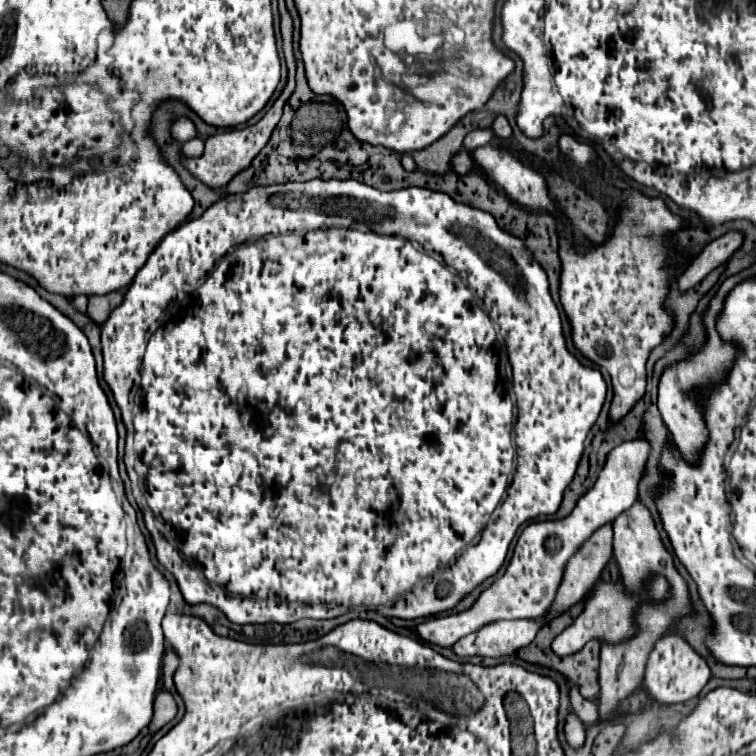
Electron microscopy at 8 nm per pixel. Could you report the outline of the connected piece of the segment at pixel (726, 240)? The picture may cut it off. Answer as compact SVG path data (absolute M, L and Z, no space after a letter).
M728 231L726 235L714 239L704 247L704 251L694 257L694 261L684 269L684 273L678 277L678 289L686 291L694 285L698 285L710 271L714 271L718 265L726 263L736 249L740 249L744 243L744 233L740 231Z

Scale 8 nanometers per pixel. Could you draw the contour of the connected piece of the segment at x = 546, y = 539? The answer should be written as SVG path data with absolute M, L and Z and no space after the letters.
M570 513L564 519L532 521L520 533L514 555L506 567L506 573L496 579L488 589L480 593L476 603L460 613L438 617L432 621L424 621L416 627L416 633L432 645L452 647L460 637L482 629L488 623L498 619L540 619L546 615L556 589L562 581L562 571L568 559L578 551L580 543L592 535L600 525L588 525L580 513Z

